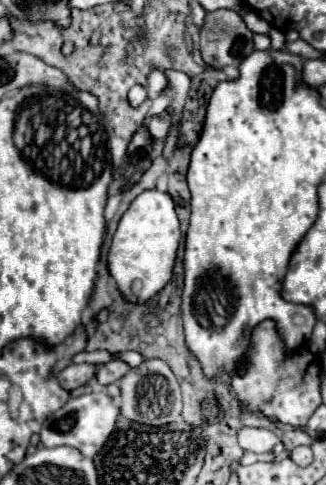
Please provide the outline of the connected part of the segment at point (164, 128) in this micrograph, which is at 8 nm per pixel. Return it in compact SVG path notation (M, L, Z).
M166 113L166 115L164 115L164 119L154 117L154 119L150 121L150 125L148 125L148 131L150 131L152 139L156 139L156 141L164 141L164 139L170 135L170 129L172 129L172 127L174 127L172 115L170 115L170 113Z

